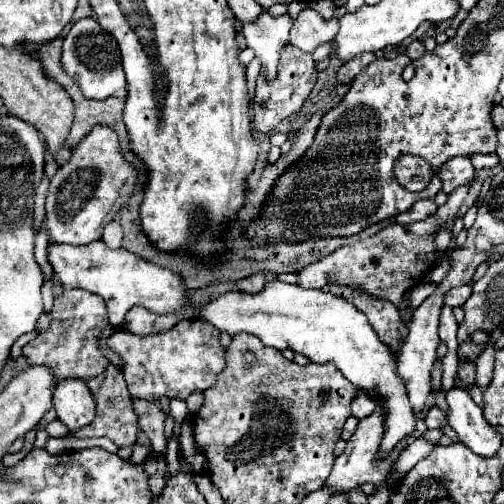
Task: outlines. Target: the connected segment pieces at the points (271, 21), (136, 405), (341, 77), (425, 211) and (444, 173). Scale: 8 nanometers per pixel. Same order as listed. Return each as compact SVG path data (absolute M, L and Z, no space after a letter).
M262 12L258 20L242 24L242 36L246 38L248 48L256 52L256 58L266 72L266 80L274 80L278 74L276 66L280 62L282 50L288 46L288 32L292 28L292 16L272 16L270 12Z
M132 400L132 408L138 416L138 426L140 430L146 432L150 438L152 450L154 452L164 452L166 450L166 438L164 438L164 414L158 404L148 402L148 400Z
M362 54L362 56L356 56L354 60L350 62L344 62L338 70L336 70L336 80L338 84L350 84L354 80L354 76L358 76L368 62L374 60L374 54Z
M418 200L410 210L398 214L394 220L398 224L410 224L410 222L418 222L418 220L426 220L428 216L432 216L436 212L436 202L434 200Z
M456 156L452 160L448 160L440 170L438 176L442 180L442 192L452 194L452 190L460 184L466 184L468 180L472 180L476 174L472 162L468 156Z

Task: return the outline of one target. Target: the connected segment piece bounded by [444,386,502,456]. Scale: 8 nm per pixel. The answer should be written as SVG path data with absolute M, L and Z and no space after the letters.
M450 388L444 392L448 410L444 412L448 424L458 434L460 442L480 456L492 456L502 446L502 438L482 416L482 408L470 398L464 388Z

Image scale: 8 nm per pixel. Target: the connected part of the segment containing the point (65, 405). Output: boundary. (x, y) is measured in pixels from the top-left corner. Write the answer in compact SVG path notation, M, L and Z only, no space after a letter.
M60 380L54 386L54 410L58 420L68 426L70 432L84 428L96 416L96 404L92 392L84 380Z

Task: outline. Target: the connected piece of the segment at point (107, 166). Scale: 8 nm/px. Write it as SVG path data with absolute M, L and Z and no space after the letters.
M94 126L92 132L76 146L68 164L58 168L50 180L46 196L46 216L50 240L70 246L82 246L102 238L104 226L114 220L122 206L128 204L138 186L138 170L120 150L118 134L108 126Z

